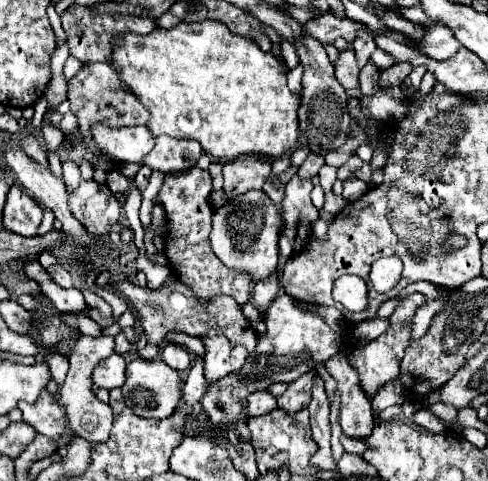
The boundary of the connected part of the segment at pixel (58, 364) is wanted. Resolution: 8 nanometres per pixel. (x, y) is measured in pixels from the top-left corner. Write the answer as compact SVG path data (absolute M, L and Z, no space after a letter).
M50 352L46 356L46 361L50 368L51 377L59 386L62 386L69 369L68 359L59 353Z

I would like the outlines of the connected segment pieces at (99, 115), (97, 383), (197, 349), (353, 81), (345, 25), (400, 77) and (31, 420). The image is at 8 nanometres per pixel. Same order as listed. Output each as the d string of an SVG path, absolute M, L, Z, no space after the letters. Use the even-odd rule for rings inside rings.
M84 64L80 68L80 72L68 82L68 102L70 102L70 110L78 116L80 134L82 134L82 138L88 144L90 150L86 150L84 144L76 136L66 134L66 138L72 142L74 150L70 150L70 152L58 150L58 154L60 154L60 160L74 160L76 164L80 164L82 160L92 162L94 154L98 152L98 148L94 146L92 136L90 136L90 122L100 120L100 122L104 122L106 126L112 126L112 128L126 128L126 126L148 124L148 120L150 120L148 110L142 106L142 102L134 94L128 94L128 92L122 90L120 74L110 64L94 64L94 68L90 64Z
M116 352L110 358L102 360L92 372L92 392L98 392L100 388L104 390L120 388L124 384L124 368L126 368L126 362Z
M168 332L166 334L166 342L170 344L178 344L178 346L184 346L186 350L202 356L204 354L204 344L200 338L196 336L190 336L190 334L184 334L184 332Z
M354 50L340 52L340 58L334 70L336 70L336 78L344 88L360 88L360 68L358 68Z
M331 12L326 13L314 20L308 20L302 24L302 32L314 36L322 44L332 44L336 38L346 38L352 42L356 38L356 32L362 24L352 22L348 18L338 19Z
M398 62L380 72L380 86L400 86L412 72L410 62Z
M42 390L34 404L18 402L18 408L22 410L24 420L28 420L28 424L34 426L40 434L58 440L66 432L66 416L62 406L48 390Z

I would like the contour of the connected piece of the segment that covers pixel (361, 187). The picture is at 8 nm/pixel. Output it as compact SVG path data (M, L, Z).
M350 176L350 178L344 180L344 192L342 192L342 198L344 198L346 202L354 202L356 198L364 196L368 190L370 190L370 186L368 186L366 182L360 182L360 178Z

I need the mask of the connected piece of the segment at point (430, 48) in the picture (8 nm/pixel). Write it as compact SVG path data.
M436 24L432 28L426 28L426 36L418 42L418 48L430 58L446 60L452 54L456 54L462 48L462 44L456 42L456 36L452 34L452 30L448 30L448 26Z

